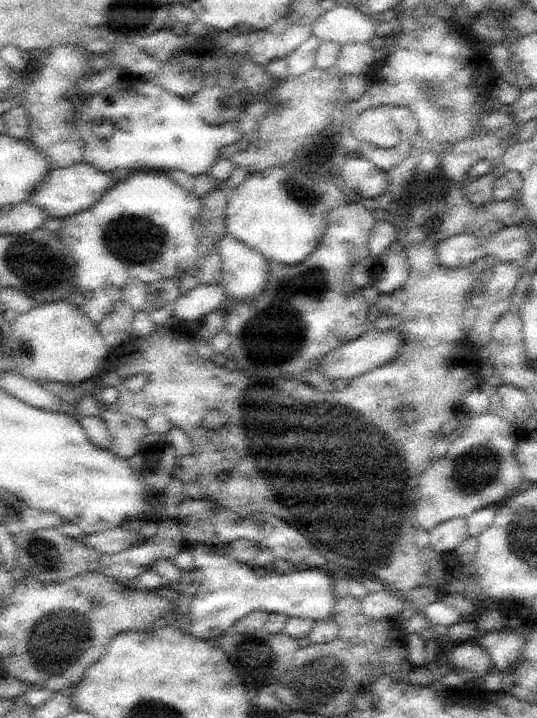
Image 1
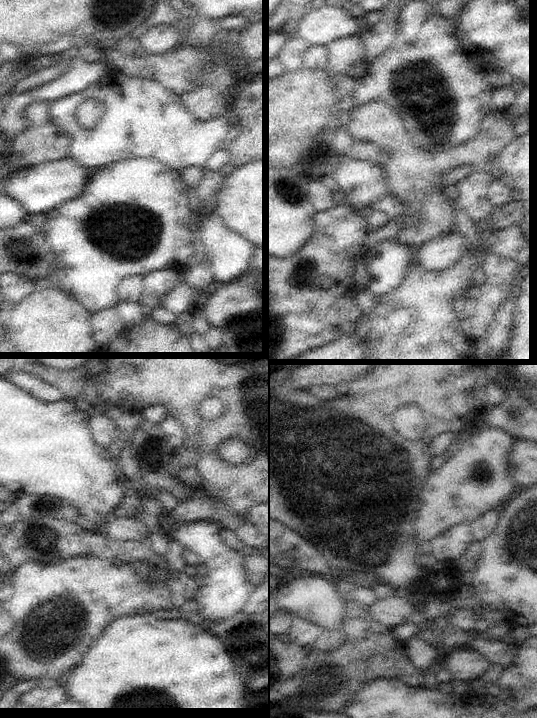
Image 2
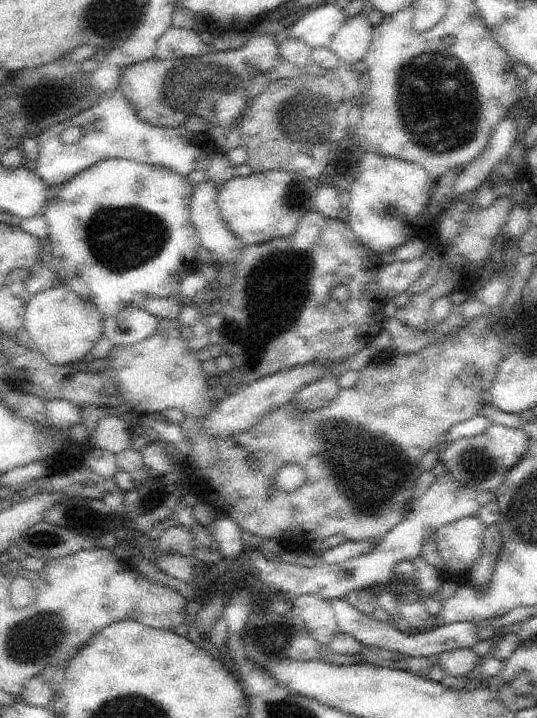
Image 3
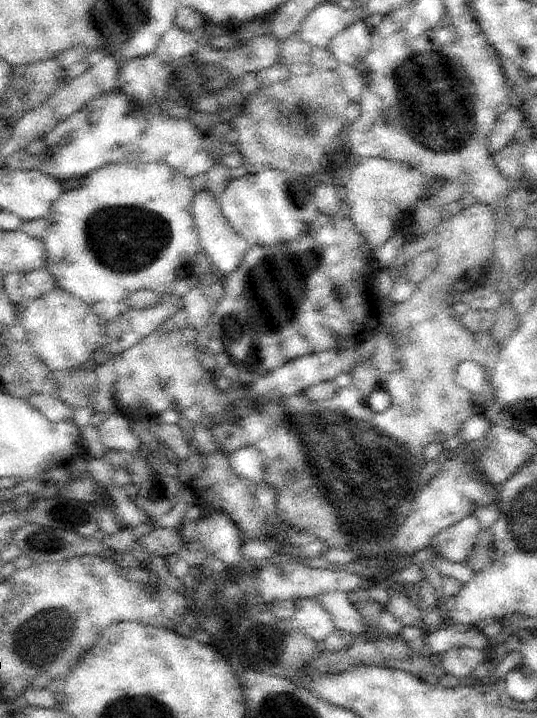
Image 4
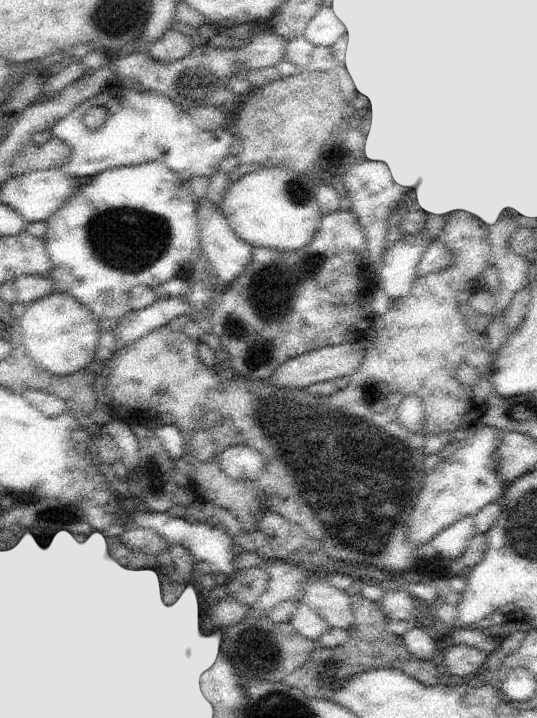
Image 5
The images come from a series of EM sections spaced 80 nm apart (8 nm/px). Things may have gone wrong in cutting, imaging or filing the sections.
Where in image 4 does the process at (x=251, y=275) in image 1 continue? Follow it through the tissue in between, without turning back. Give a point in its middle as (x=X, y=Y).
(x=226, y=249)

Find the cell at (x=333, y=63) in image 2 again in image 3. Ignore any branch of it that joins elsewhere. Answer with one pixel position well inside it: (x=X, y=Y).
(x=353, y=43)

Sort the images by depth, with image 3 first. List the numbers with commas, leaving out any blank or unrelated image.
3, 4, 5, 2, 1

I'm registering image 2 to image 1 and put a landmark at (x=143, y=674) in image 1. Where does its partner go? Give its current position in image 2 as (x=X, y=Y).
(x=142, y=664)

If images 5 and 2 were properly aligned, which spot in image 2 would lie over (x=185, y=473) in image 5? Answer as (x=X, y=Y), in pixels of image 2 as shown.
(x=184, y=463)

